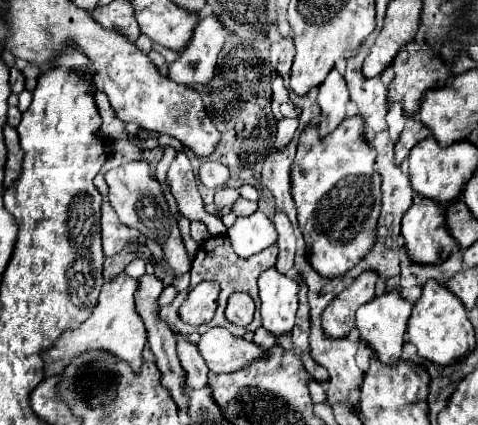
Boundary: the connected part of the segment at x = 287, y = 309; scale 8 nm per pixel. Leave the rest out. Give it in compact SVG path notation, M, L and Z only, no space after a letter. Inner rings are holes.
M275 267L265 269L259 277L259 297L261 297L261 317L265 329L275 335L293 329L297 311L297 281L279 273Z

